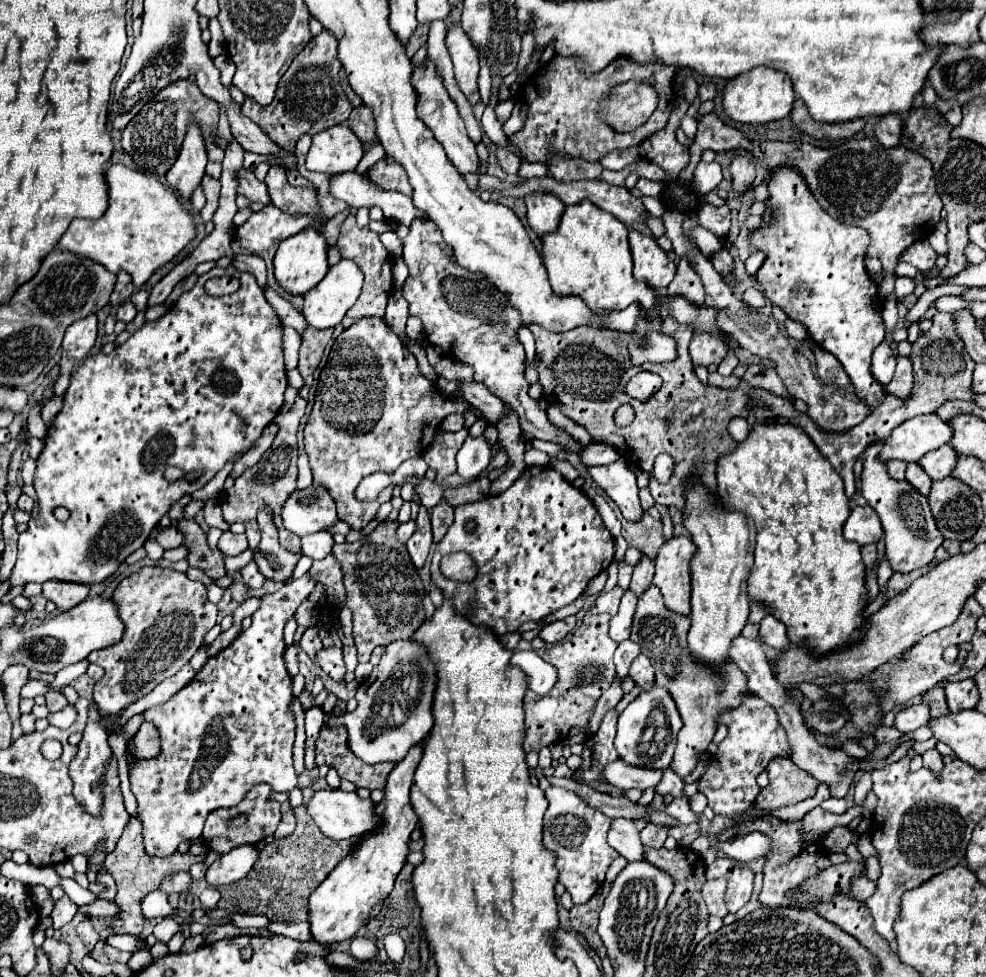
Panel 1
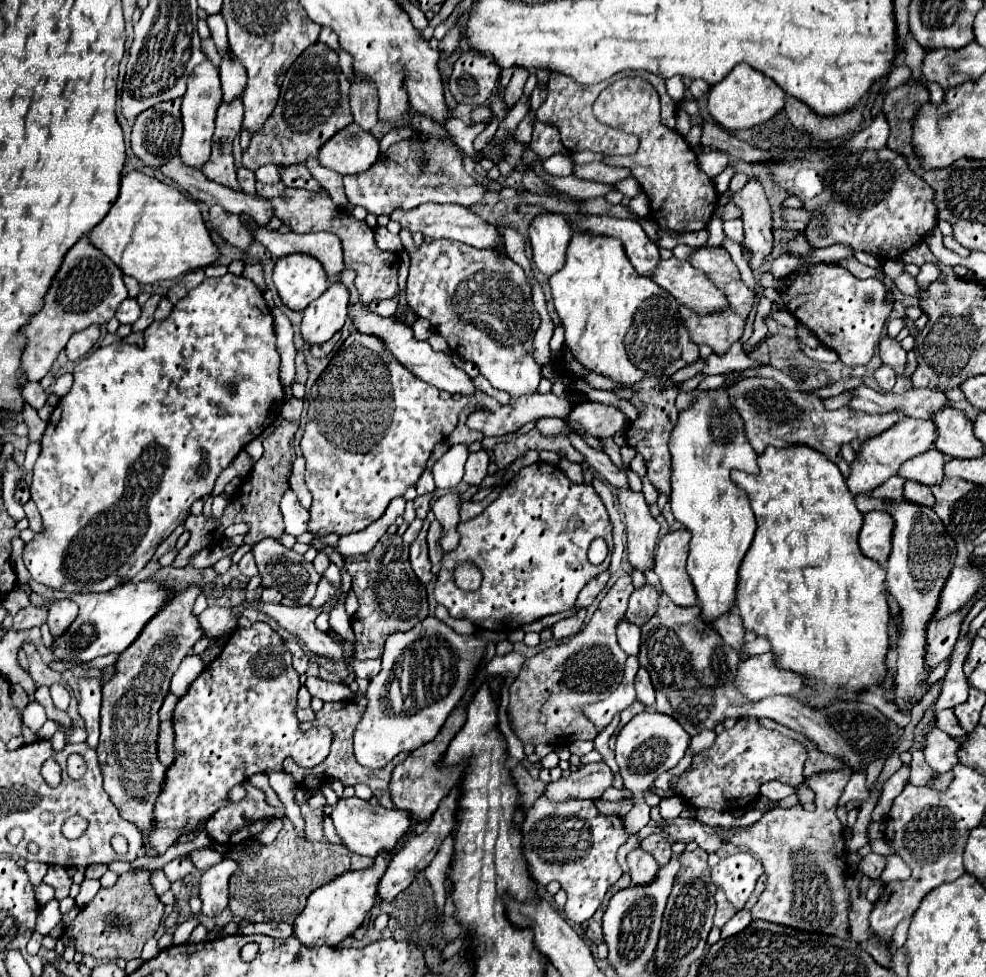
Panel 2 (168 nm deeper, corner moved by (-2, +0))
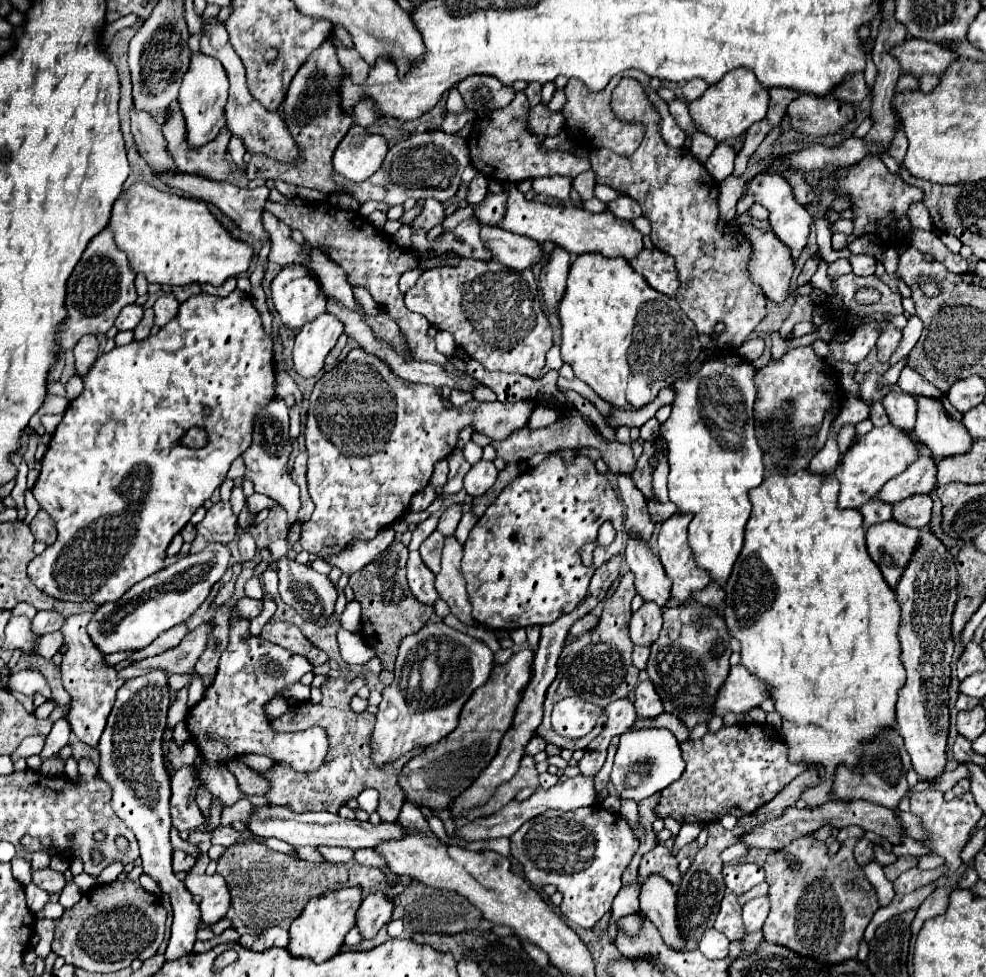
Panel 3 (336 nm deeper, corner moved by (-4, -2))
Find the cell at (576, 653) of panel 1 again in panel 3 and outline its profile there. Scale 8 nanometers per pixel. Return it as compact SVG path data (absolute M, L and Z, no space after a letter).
M625 573L619 581L619 587L615 589L615 593L605 601L605 607L603 607L603 613L601 613L601 619L599 619L599 625L595 629L591 629L589 633L577 637L573 643L565 645L561 655L559 655L559 661L557 661L557 677L555 681L549 685L549 691L545 695L545 703L543 703L543 721L541 725L537 727L537 735L543 737L547 743L553 743L561 749L585 750L589 741L593 741L601 729L593 729L589 735L581 737L581 739L567 739L567 737L561 737L559 733L555 733L551 729L551 723L549 723L549 715L551 715L551 709L555 703L559 703L563 697L581 697L585 701L591 701L591 703L597 703L601 707L609 705L611 701L615 699L621 699L625 695L629 695L631 689L635 689L637 685L637 667L633 667L631 663L631 639L629 639L629 619L631 619L631 599L635 597L635 585L633 585L633 575L631 573Z

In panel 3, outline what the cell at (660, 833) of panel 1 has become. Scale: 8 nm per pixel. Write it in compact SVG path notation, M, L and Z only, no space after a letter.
M659 843L653 851L643 855L643 859L641 859L639 881L645 879L645 875L651 875L651 873L663 875L673 885L679 883L679 879L681 879L681 873L679 873L679 867L677 867L677 859L671 855L671 851L663 843Z

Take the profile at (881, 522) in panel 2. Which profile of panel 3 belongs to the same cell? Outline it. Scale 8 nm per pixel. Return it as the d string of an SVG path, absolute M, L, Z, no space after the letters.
M895 519L871 525L867 529L867 553L881 569L887 583L897 583L913 547L917 547L919 529L905 527Z

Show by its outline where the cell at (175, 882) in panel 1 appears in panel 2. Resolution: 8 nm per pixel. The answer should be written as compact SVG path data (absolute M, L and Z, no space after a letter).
M177 857L177 859L173 859L171 863L167 863L167 865L163 867L163 871L165 871L167 879L173 883L173 881L177 881L177 879L185 879L185 877L193 871L193 863L191 863L191 859L187 859L187 857Z

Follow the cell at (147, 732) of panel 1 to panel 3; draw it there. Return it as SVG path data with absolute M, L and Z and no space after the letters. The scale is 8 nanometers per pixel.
M171 739L167 743L167 747L169 747L167 759L169 759L169 765L173 767L173 771L181 769L183 765L193 765L197 759L197 747L195 747L195 743L191 745L191 739L187 739L183 745L177 745L177 741Z

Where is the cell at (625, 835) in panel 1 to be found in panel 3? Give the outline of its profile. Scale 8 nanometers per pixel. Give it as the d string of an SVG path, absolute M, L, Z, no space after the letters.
M653 873L645 881L641 881L639 901L641 901L641 911L661 931L665 943L677 951L683 949L681 933L677 931L677 913L675 913L677 889L675 885L667 883L661 875Z

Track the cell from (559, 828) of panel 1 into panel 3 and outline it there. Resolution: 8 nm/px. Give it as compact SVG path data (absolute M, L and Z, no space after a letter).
M597 805L581 807L575 811L549 809L537 815L535 819L529 819L529 823L523 823L511 835L511 855L523 865L525 879L537 889L549 883L555 885L563 893L561 913L571 923L581 925L585 929L591 929L601 919L601 915L611 909L611 901L621 889L621 875L631 863L637 847L639 847L639 841L633 837L627 821L621 815L615 817Z

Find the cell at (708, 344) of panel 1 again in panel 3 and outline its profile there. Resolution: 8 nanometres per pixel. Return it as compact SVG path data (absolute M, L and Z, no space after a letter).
M629 77L621 79L621 83L613 89L613 95L611 95L611 111L621 121L641 125L645 129L645 137L643 137L643 143L639 145L639 149L631 157L618 155L606 148L593 150L590 154L590 162L593 165L593 171L597 173L597 183L609 185L609 187L617 189L621 195L627 195L627 197L639 201L639 205L643 209L643 217L647 217L653 227L651 241L655 243L657 249L675 257L679 281L681 281L681 291L677 291L675 299L679 301L679 305L687 313L687 317L695 323L697 333L715 337L715 325L723 323L725 329L723 329L723 333L717 335L717 345L721 349L739 347L749 337L749 333L753 333L757 323L765 317L767 297L763 295L761 287L757 287L747 275L747 261L751 255L751 247L745 241L739 227L717 229L719 183L705 171L703 163L699 163L697 157L693 153L689 153L689 149L671 147L663 141L661 115L657 113L657 109L653 107L653 103L647 97L643 85L637 79L629 79Z

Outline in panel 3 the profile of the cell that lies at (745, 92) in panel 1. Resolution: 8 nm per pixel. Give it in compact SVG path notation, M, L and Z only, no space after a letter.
M739 67L729 71L729 75L725 75L725 79L721 79L719 83L711 85L699 99L691 101L689 111L699 129L721 143L739 137L753 123L761 121L767 115L767 105L769 105L769 91L761 83L757 83L753 71Z

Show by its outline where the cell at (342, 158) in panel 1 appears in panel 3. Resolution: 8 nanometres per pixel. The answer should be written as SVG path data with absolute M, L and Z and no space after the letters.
M353 125L335 149L333 169L349 181L365 181L381 167L385 153L387 141L381 135Z

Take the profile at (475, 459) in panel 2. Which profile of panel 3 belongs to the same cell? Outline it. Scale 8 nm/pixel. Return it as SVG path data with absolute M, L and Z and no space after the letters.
M481 459L481 461L477 461L477 463L469 469L469 473L465 475L465 491L467 491L469 495L473 495L473 497L483 495L483 493L495 483L495 479L497 479L497 469L495 469L495 465L493 465L491 461Z

